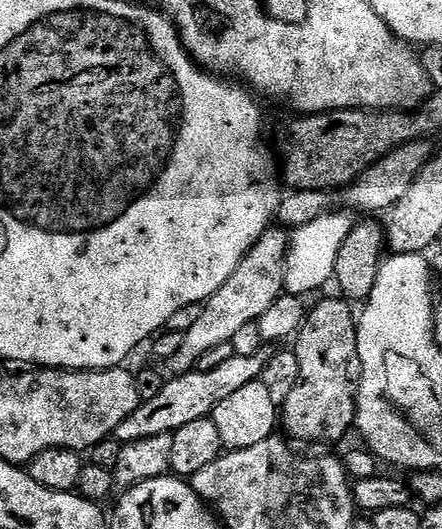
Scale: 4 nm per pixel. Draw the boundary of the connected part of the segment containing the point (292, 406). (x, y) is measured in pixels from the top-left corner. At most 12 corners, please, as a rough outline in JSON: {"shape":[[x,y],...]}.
{"shape":[[334,295],[295,338],[299,383],[279,417],[297,441],[357,419],[355,309]]}

